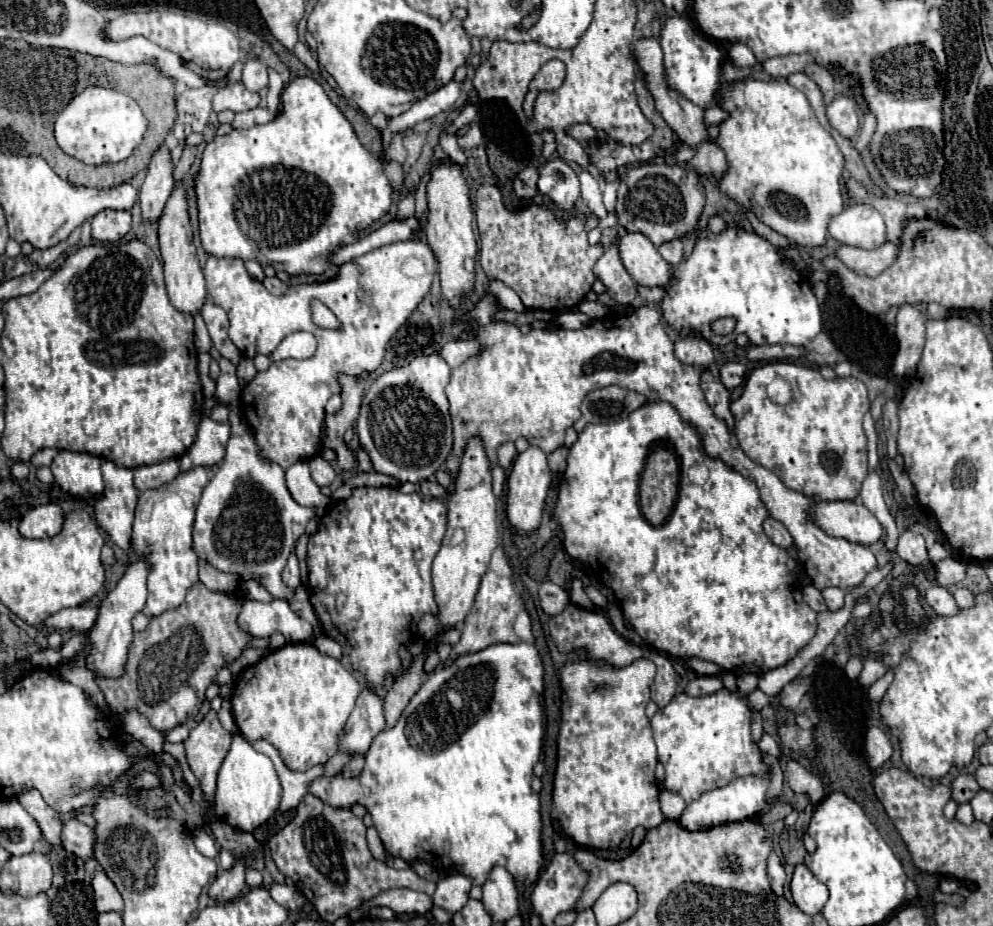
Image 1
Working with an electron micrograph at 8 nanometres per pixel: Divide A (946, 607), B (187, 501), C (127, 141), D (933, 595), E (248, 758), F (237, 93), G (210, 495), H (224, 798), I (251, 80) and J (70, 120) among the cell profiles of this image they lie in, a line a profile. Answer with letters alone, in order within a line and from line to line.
A D
B
C J
E H
F
G
I

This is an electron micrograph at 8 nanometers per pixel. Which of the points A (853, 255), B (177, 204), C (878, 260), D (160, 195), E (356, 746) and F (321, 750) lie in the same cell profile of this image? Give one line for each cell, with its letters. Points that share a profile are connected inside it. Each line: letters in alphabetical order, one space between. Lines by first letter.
A C
B
D
E
F

